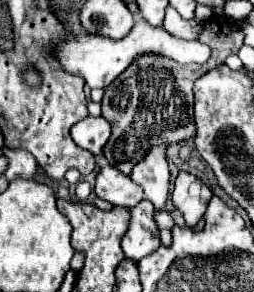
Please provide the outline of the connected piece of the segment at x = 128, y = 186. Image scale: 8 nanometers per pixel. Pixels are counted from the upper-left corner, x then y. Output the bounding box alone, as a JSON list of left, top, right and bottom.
[95,164,143,208]

